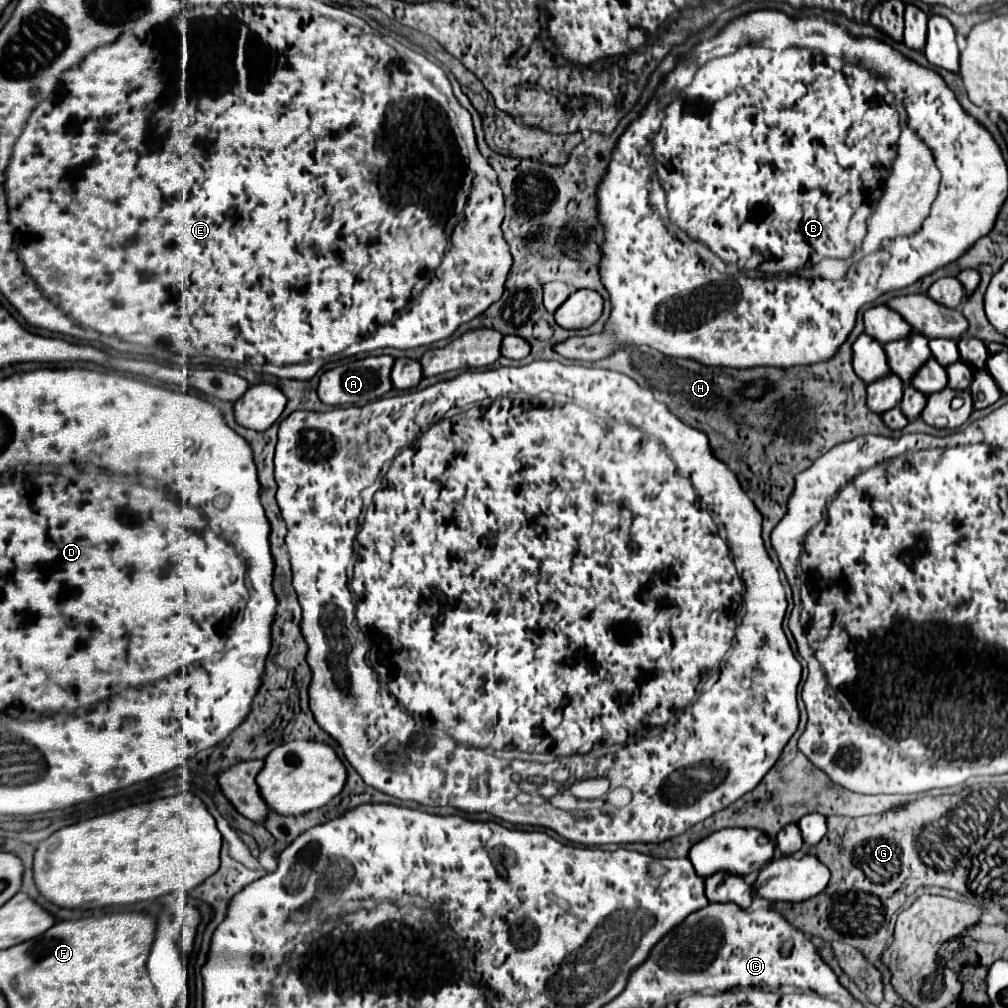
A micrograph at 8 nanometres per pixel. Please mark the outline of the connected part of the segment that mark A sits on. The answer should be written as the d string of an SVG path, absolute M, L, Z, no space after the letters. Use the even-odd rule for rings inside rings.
M377 355L377 357L365 357L365 359L353 359L343 365L337 365L321 375L317 395L325 405L337 407L337 405L365 405L373 399L383 397L387 391L391 391L391 367L393 367L391 355Z

